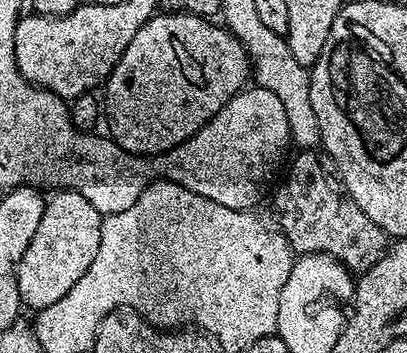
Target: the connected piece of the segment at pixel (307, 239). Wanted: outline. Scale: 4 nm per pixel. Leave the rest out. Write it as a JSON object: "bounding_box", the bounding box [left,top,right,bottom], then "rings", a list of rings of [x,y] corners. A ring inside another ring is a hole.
{"bounding_box":[275,152,389,270],"rings":[[[316,152],[297,153],[287,177],[280,182],[279,189],[275,192],[275,212],[279,215],[280,224],[278,227],[292,249],[300,253],[326,254],[348,270],[369,269],[387,255],[389,237],[381,230],[381,226],[377,226],[377,222],[373,222],[373,218],[369,218],[369,214],[365,214],[365,210],[361,210],[361,206],[357,206],[357,202],[345,194],[334,179],[331,181],[327,177],[328,165],[324,157]]]}

